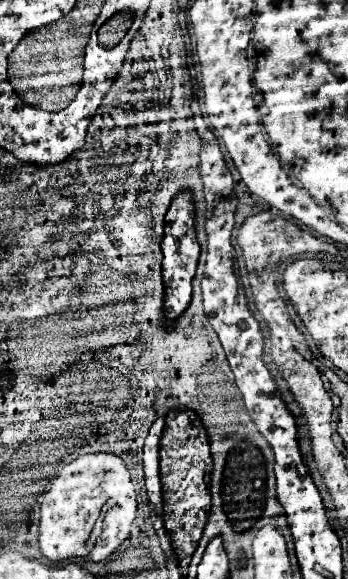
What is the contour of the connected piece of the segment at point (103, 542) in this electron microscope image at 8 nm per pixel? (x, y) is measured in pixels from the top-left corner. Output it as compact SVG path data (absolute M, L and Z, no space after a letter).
M83 454L65 464L41 502L39 542L41 552L59 562L73 556L87 560L105 560L129 536L137 514L137 492L129 468L115 454Z

